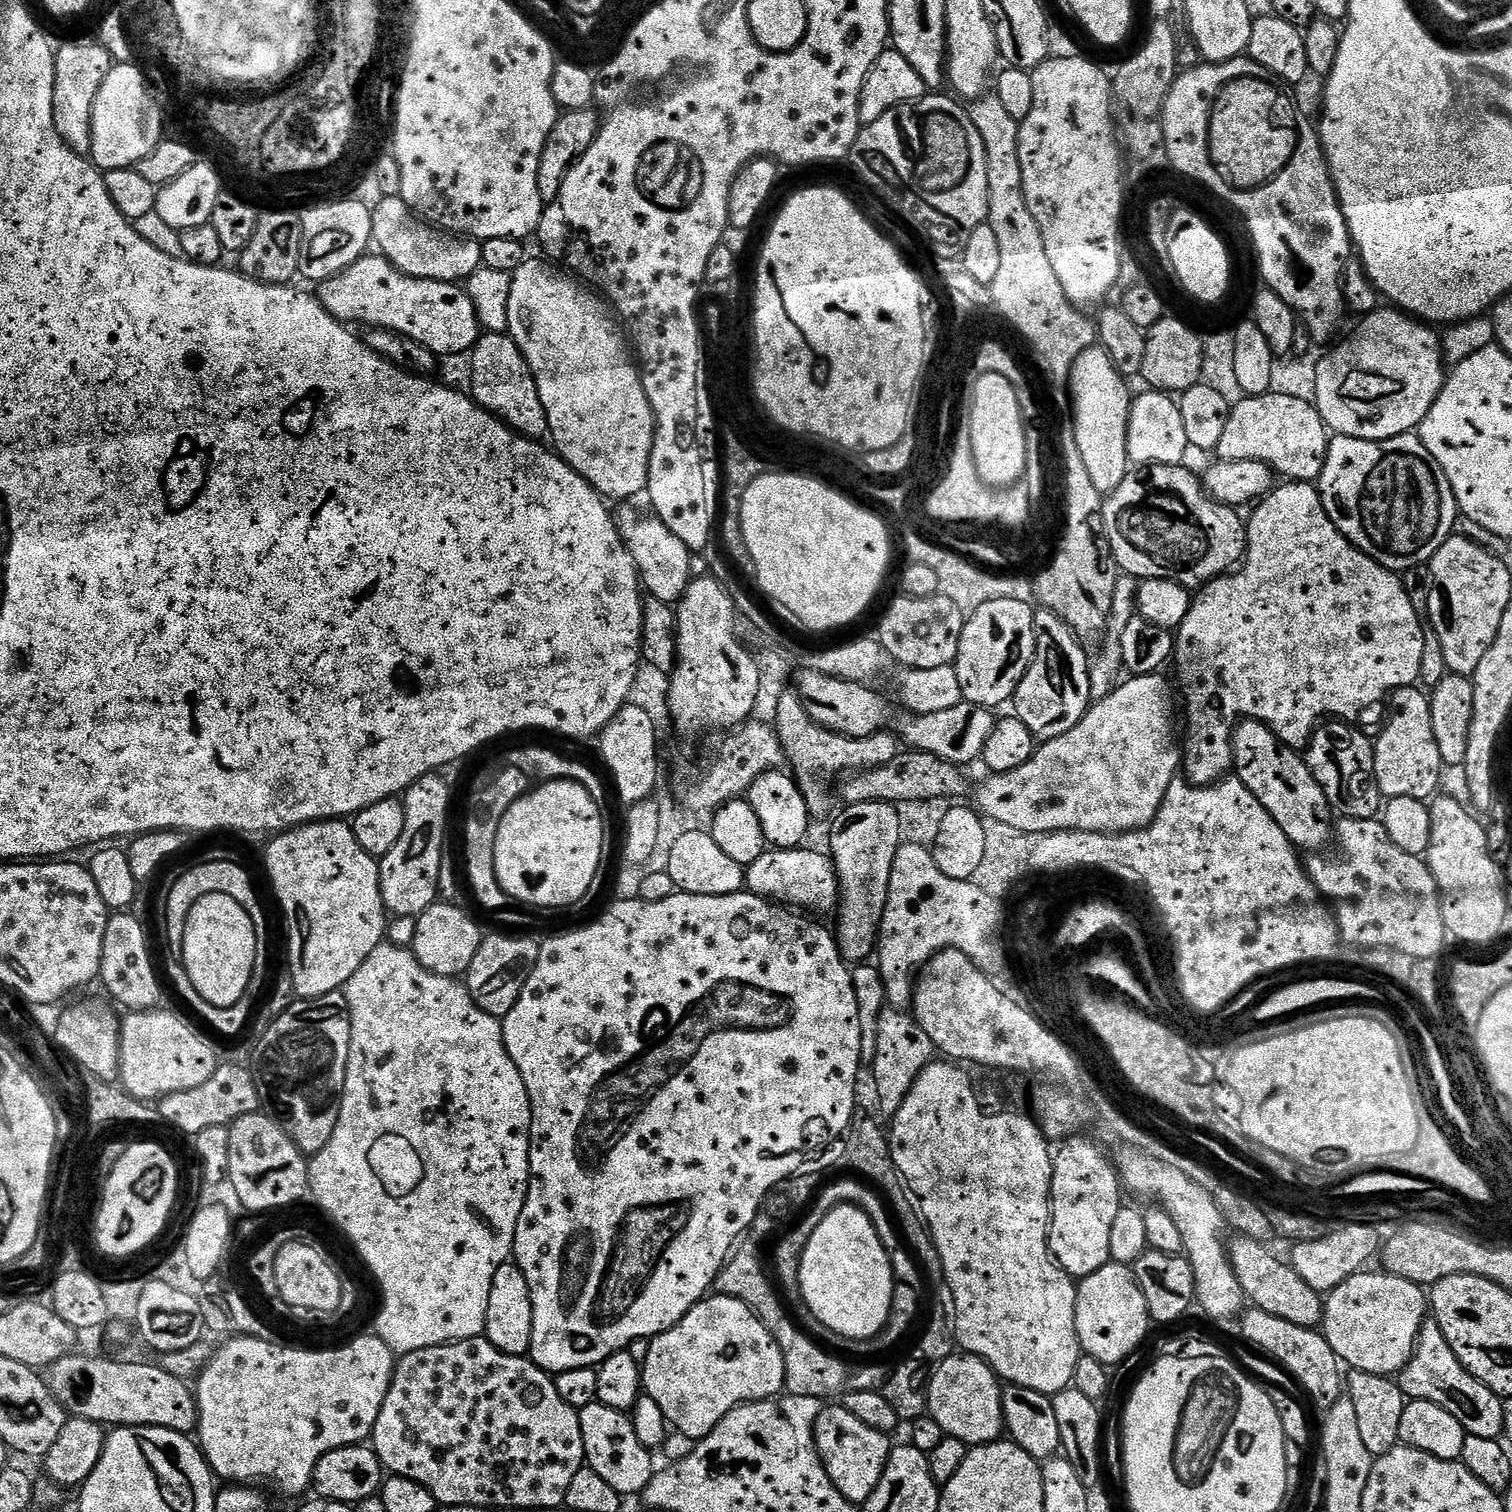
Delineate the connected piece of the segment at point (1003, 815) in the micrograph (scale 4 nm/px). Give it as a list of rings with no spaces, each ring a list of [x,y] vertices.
[[[1157,674],[1125,679],[1089,707],[1077,728],[1062,734],[1062,738],[1043,741],[1030,762],[1018,770],[989,775],[989,780],[976,792],[974,804],[980,816],[1028,832],[1119,834],[1147,828],[1164,805],[1164,796],[1182,768],[1182,748],[1178,736],[1176,740],[1176,724],[1172,721],[1174,688],[1162,677]]]

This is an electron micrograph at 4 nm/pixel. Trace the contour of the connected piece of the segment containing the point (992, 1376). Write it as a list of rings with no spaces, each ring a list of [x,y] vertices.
[[[953,1354],[942,1361],[936,1371],[932,1373],[932,1381],[928,1383],[928,1411],[927,1415],[942,1426],[945,1436],[958,1438],[964,1444],[975,1446],[978,1444],[992,1444],[1005,1435],[1004,1407],[1002,1406],[1002,1381],[985,1360],[967,1354]]]

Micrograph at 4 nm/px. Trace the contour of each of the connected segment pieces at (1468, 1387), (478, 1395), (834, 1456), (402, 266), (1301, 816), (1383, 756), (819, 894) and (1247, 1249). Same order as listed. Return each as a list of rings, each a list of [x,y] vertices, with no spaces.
[[[1434,1318],[1425,1319],[1420,1327],[1420,1338],[1412,1361],[1399,1373],[1398,1383],[1408,1400],[1425,1400],[1442,1406],[1442,1410],[1450,1410],[1458,1422],[1470,1436],[1500,1440],[1504,1430],[1504,1400],[1495,1396],[1478,1378],[1474,1378],[1458,1362],[1454,1350],[1450,1350],[1450,1342],[1442,1334],[1438,1322]]]
[[[475,1336],[469,1340],[456,1340],[452,1344],[439,1344],[438,1346],[430,1346],[422,1350],[414,1350],[413,1352],[403,1353],[397,1359],[396,1369],[392,1375],[390,1382],[390,1390],[386,1394],[386,1402],[382,1402],[382,1410],[378,1414],[378,1422],[372,1428],[370,1437],[371,1447],[374,1449],[376,1456],[379,1458],[381,1465],[391,1475],[401,1476],[402,1478],[410,1478],[414,1482],[418,1482],[422,1486],[426,1486],[426,1490],[430,1490],[430,1494],[434,1494],[437,1505],[448,1508],[560,1508],[566,1498],[566,1486],[570,1486],[570,1482],[574,1479],[574,1474],[578,1474],[578,1470],[585,1467],[584,1459],[584,1443],[582,1442],[582,1426],[580,1425],[580,1414],[577,1409],[566,1406],[566,1402],[562,1402],[562,1398],[556,1389],[555,1379],[549,1373],[543,1372],[528,1356],[511,1356],[510,1354],[502,1354],[502,1350],[498,1350],[493,1346],[486,1337]]]
[[[842,1406],[825,1407],[816,1423],[816,1449],[826,1474],[836,1489],[857,1506],[864,1505],[870,1494],[874,1494],[886,1470],[886,1462],[894,1447],[893,1441],[888,1440],[891,1440],[889,1433],[866,1426],[862,1418],[854,1418],[854,1414]]]
[[[385,197],[373,211],[372,237],[381,255],[408,276],[423,280],[464,282],[481,267],[480,244],[477,241],[471,238],[463,240],[425,224],[400,197]]]
[[[1241,719],[1235,725],[1231,746],[1235,775],[1262,802],[1274,822],[1282,826],[1290,843],[1297,849],[1327,849],[1324,847],[1334,836],[1334,813],[1322,786],[1318,786],[1308,769],[1305,757],[1282,743],[1260,720]]]
[[[1420,686],[1400,688],[1392,693],[1391,704],[1392,713],[1388,716],[1388,725],[1381,730],[1376,745],[1371,749],[1380,795],[1388,800],[1414,798],[1431,801],[1437,795],[1436,787],[1440,784],[1440,775],[1446,771],[1446,765],[1442,753],[1438,751],[1438,741],[1434,738],[1434,718],[1429,693]]]
[[[799,849],[766,850],[762,858],[750,864],[745,873],[747,889],[755,896],[788,908],[814,908],[831,913],[839,903],[839,880],[831,857]]]
[[[1237,1235],[1236,1241],[1230,1244],[1232,1269],[1242,1286],[1245,1297],[1255,1307],[1266,1310],[1266,1314],[1274,1314],[1274,1318],[1286,1318],[1286,1322],[1294,1322],[1294,1326],[1316,1328],[1324,1319],[1324,1300],[1321,1293],[1315,1292],[1292,1269],[1291,1263],[1279,1260],[1273,1249],[1266,1244]]]

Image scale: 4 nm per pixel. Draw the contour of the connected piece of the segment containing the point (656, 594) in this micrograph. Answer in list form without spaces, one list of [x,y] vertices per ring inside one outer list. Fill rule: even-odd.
[[[632,508],[617,511],[615,513],[616,529],[620,531],[620,536],[632,555],[643,591],[649,597],[660,599],[664,604],[679,605],[680,600],[684,597],[684,592],[694,579],[693,553],[688,551],[688,547],[680,538],[674,538],[674,534],[670,534],[668,527],[655,514],[647,515],[643,516],[642,513],[635,512]]]

